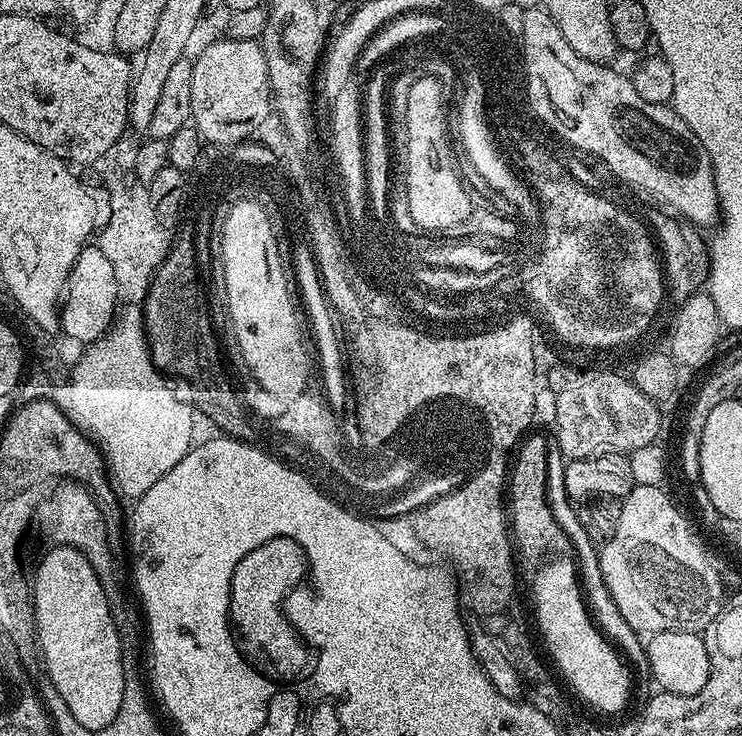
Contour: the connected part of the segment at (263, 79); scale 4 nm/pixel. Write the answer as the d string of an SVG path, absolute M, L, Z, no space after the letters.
M223 39L206 45L192 60L191 123L194 128L203 128L201 141L240 144L268 124L268 111L274 108L272 87L264 49L256 40Z

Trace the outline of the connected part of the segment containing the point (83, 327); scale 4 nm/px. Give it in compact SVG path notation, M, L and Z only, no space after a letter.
M89 246L78 254L78 262L68 275L68 283L64 286L60 313L60 332L70 339L77 340L80 346L87 346L104 337L105 332L112 327L117 315L116 302L121 299L119 284L116 281L114 266L110 258L99 246Z

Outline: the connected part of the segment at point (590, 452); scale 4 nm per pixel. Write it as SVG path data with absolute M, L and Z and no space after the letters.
M615 371L597 372L585 381L577 381L558 394L556 412L556 444L565 461L589 460L606 454L630 454L653 439L654 410L657 401L642 394L628 379Z

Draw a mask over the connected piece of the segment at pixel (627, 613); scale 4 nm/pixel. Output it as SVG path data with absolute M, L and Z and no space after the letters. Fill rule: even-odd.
M635 485L635 488L622 497L619 504L617 522L613 530L617 532L620 542L611 542L609 539L598 552L600 553L600 576L604 579L604 588L608 591L608 596L612 599L617 614L633 628L636 634L646 634L646 626L648 626L648 634L652 633L652 626L654 626L654 622L658 624L658 620L652 620L650 616L646 620L646 612L650 614L650 610L652 610L650 606L654 606L654 588L666 592L666 584L670 582L670 576L672 576L674 584L678 584L682 580L682 574L662 574L662 554L668 554L668 556L676 558L676 560L666 562L668 572L670 570L680 572L682 570L682 566L678 566L678 562L680 562L680 564L688 566L688 570L694 570L700 574L694 576L694 572L690 572L690 576L688 576L690 586L686 588L686 596L684 598L680 596L680 604L676 608L676 618L670 626L664 626L664 632L700 633L700 625L711 620L713 613L719 613L725 603L726 585L712 571L708 560L705 560L706 550L699 547L700 536L697 529L690 523L689 518L679 519L677 512L672 512L667 508L667 501L658 496L657 490L650 490L648 486ZM632 538L634 538L634 548L640 548L640 554L634 554L636 560L634 560L634 564L630 564L632 568L628 568L628 564L624 564L622 560L616 560L616 558L626 548L622 544L630 542ZM646 542L660 548L662 552L646 552ZM708 576L714 578L714 582L718 583L702 582L700 586L694 584L696 580L704 580Z

